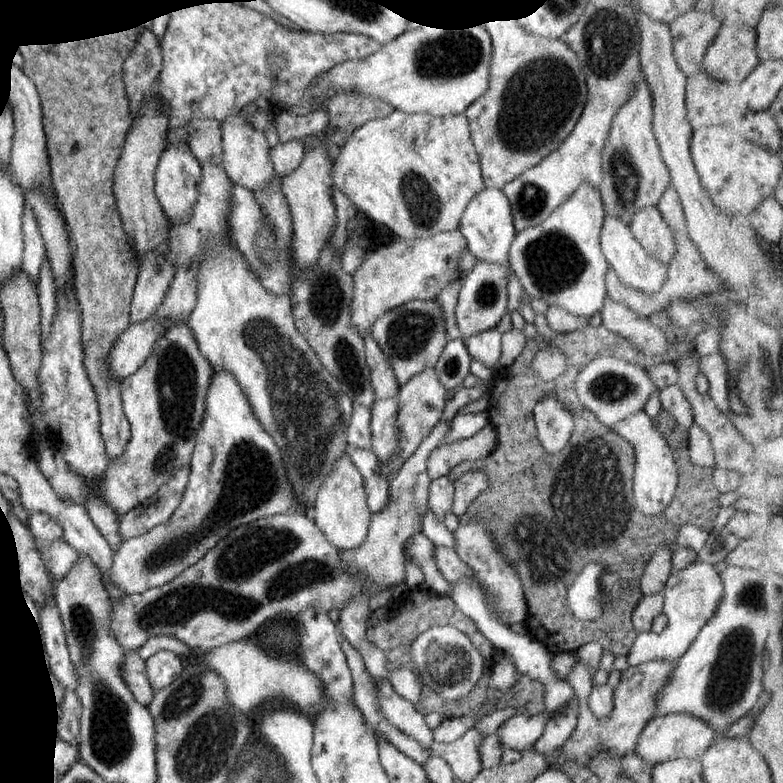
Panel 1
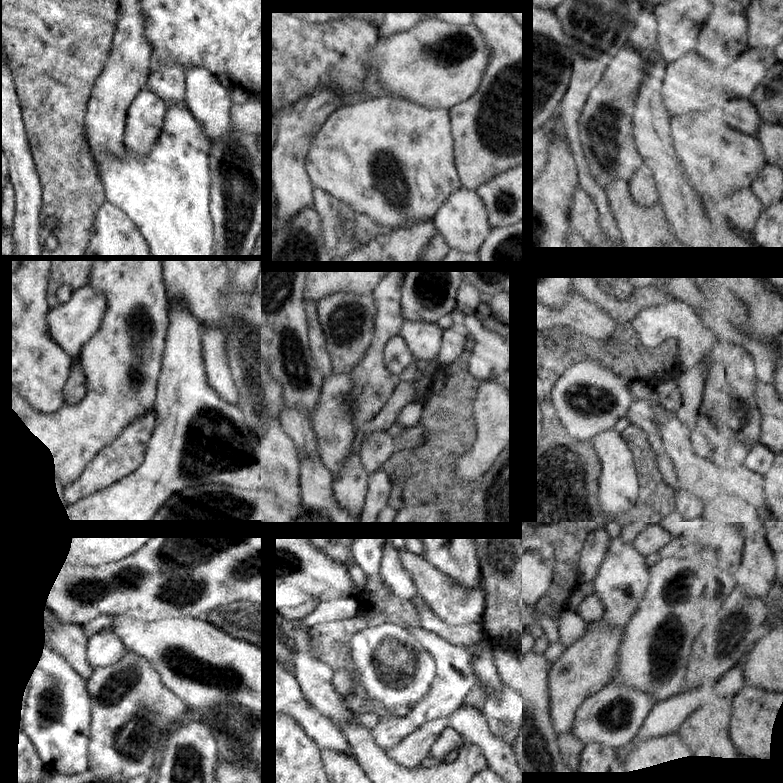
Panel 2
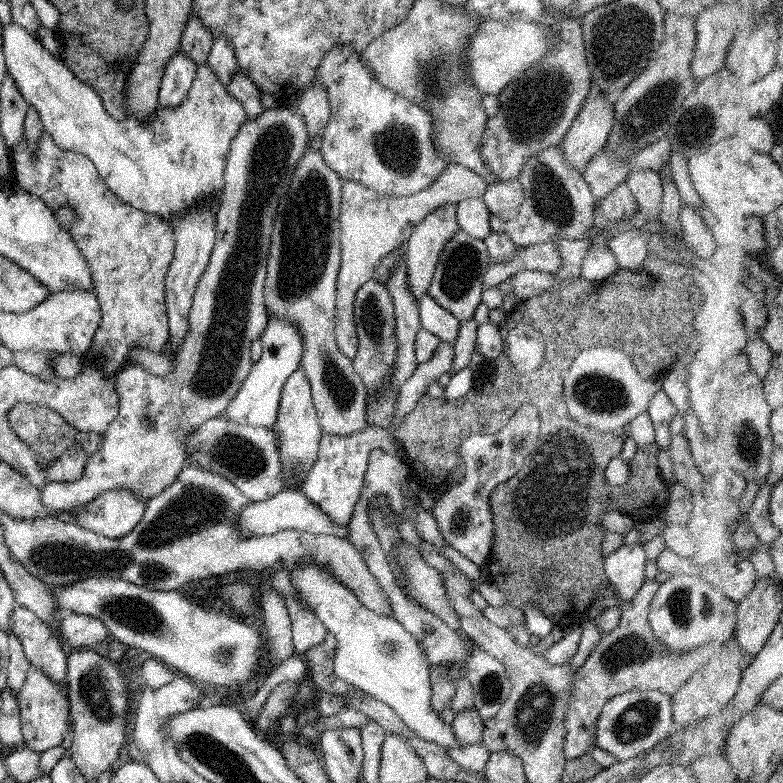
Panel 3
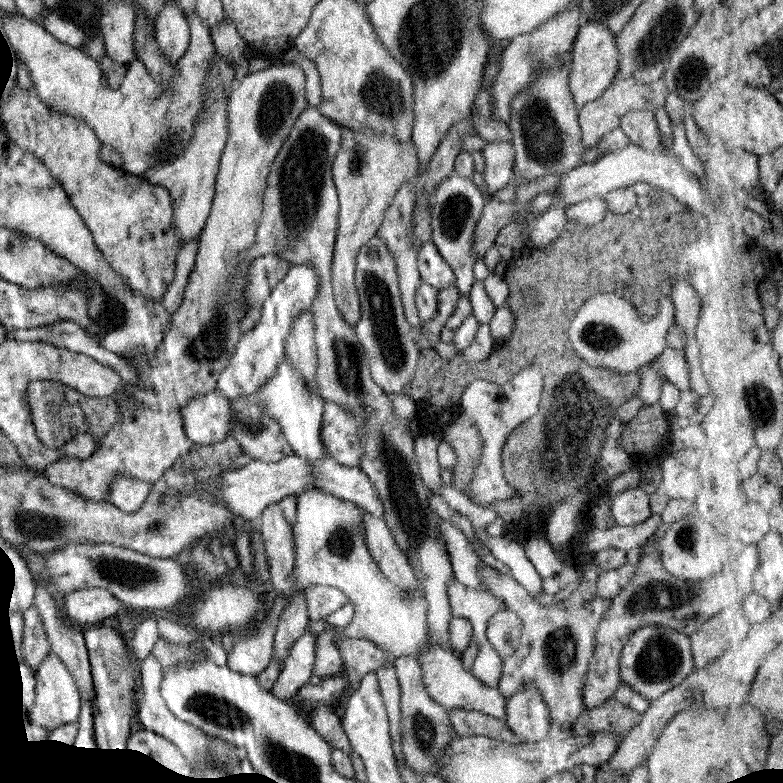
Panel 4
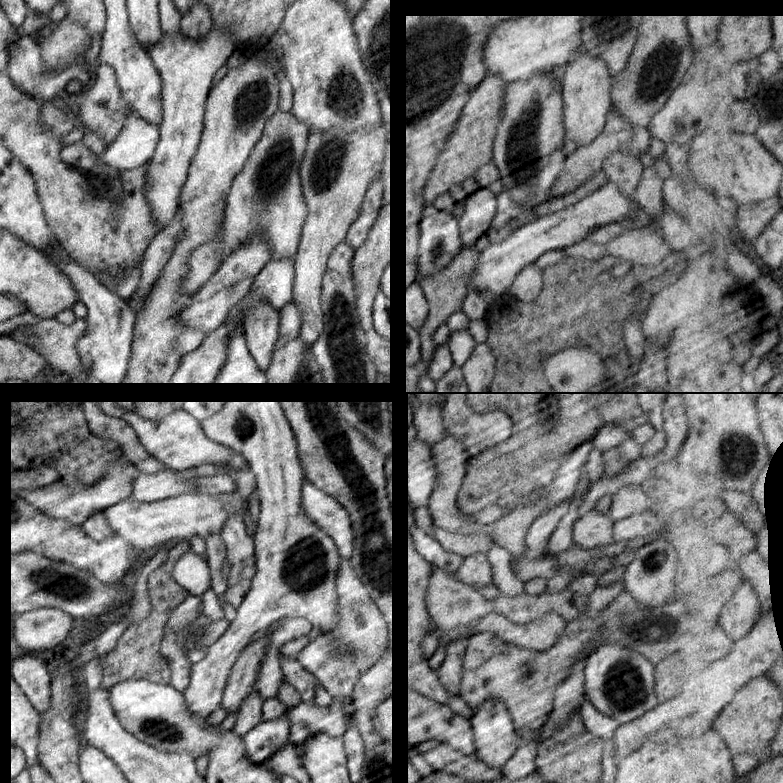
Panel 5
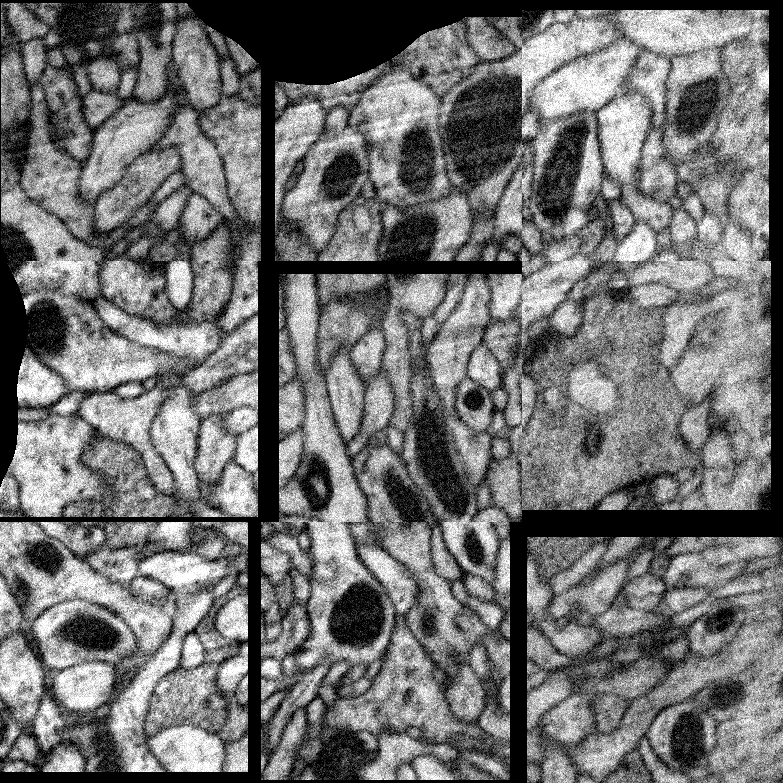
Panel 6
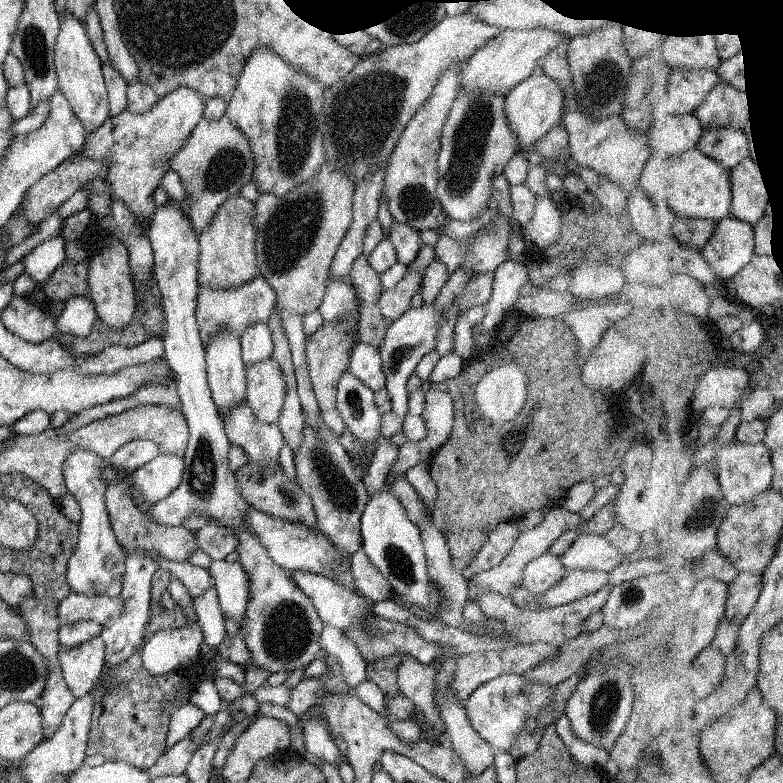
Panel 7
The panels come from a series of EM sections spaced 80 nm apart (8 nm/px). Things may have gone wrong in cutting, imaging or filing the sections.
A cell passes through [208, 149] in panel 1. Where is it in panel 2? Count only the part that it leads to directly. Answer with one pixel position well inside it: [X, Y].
[168, 81]

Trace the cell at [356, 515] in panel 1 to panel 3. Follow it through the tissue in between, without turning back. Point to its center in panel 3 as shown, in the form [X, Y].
[300, 431]

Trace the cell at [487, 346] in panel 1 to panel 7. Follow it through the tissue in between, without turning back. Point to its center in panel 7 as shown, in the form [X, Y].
[366, 364]

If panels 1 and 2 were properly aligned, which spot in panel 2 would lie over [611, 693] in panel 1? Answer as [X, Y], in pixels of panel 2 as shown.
[542, 676]

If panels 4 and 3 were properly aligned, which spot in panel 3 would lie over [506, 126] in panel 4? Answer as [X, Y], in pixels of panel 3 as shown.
[508, 173]

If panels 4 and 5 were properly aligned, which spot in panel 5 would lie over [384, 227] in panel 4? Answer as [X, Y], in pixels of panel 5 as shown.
[350, 238]

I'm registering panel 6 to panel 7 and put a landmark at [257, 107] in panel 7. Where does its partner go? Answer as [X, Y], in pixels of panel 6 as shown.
[386, 107]

